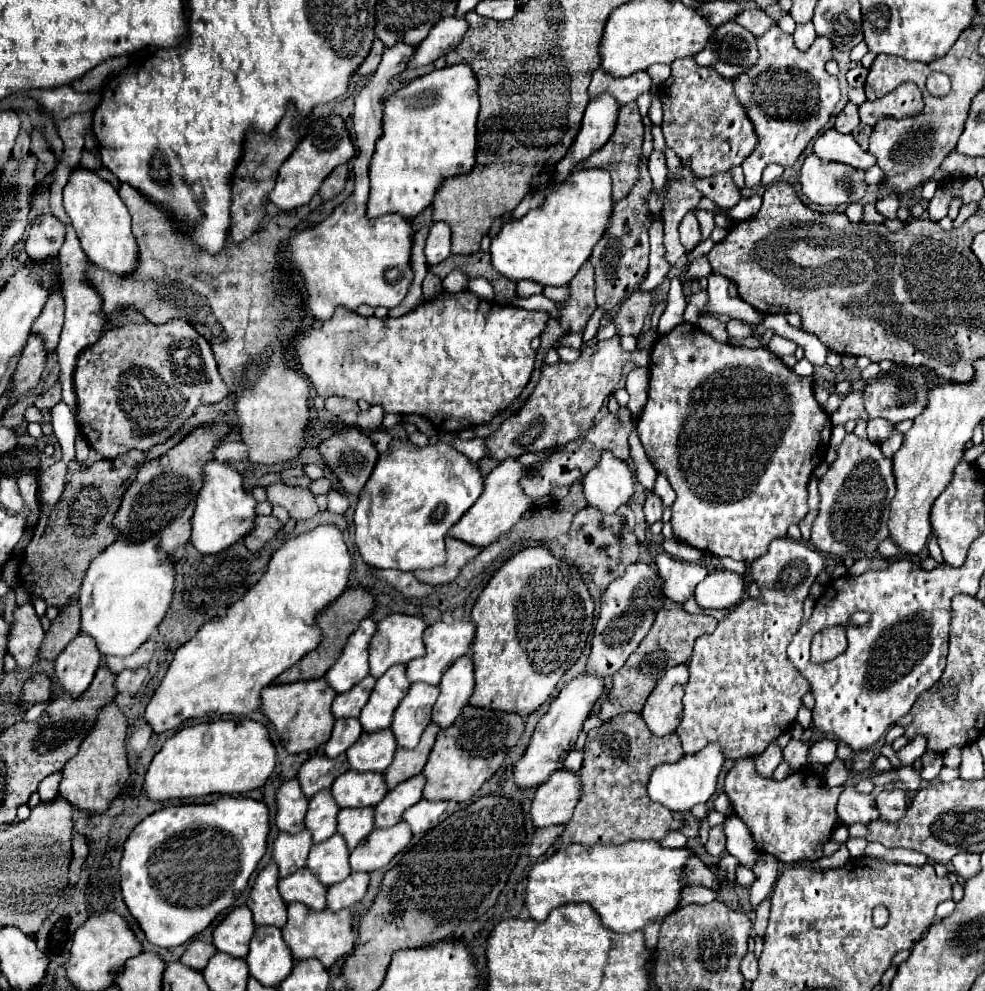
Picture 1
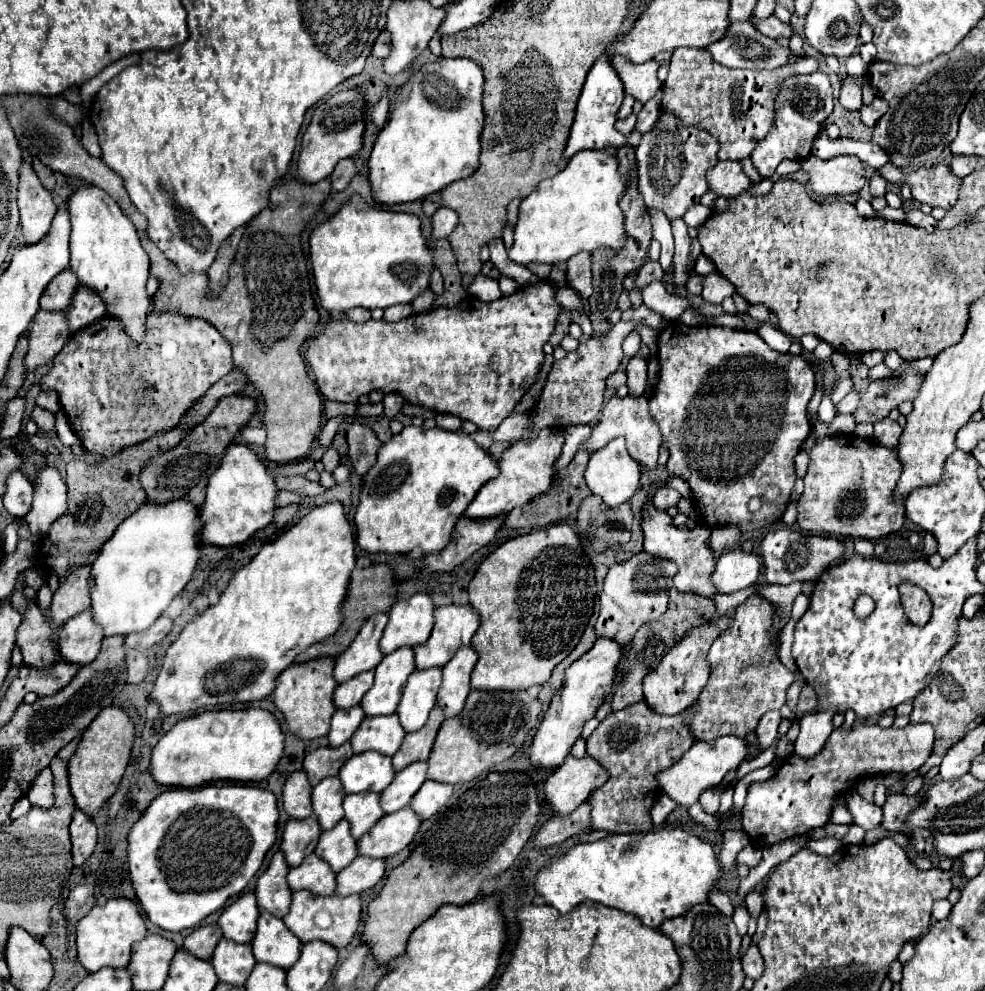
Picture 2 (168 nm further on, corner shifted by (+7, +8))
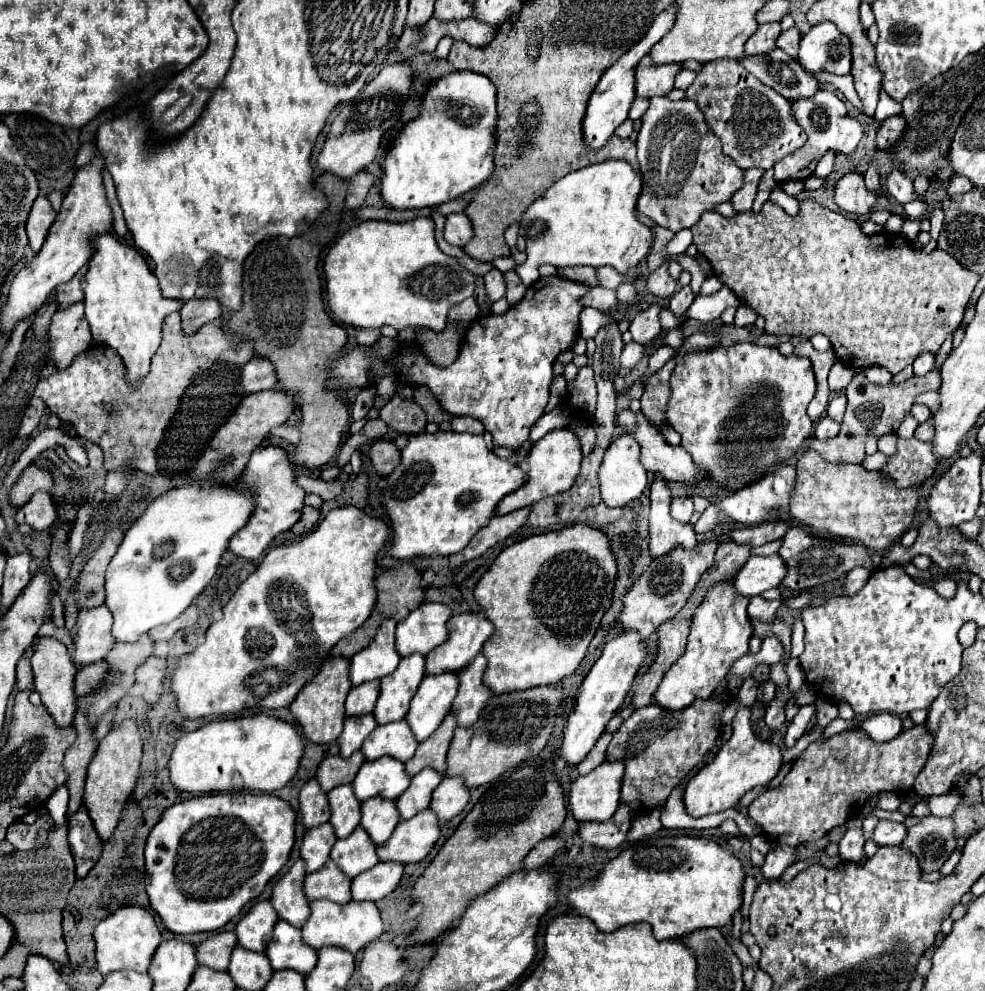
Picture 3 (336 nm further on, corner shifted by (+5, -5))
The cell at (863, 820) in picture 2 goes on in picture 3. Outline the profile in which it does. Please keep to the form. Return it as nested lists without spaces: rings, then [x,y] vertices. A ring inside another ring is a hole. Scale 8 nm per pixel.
[[[879,821],[871,839],[881,847],[881,845],[899,845],[905,839],[905,827],[903,823],[893,823],[893,821]]]

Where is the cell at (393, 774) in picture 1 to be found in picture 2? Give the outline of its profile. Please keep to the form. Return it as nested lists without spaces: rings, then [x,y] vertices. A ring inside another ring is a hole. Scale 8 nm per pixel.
[[[435,706],[431,710],[431,716],[429,716],[427,724],[421,730],[411,732],[411,734],[405,736],[403,746],[393,756],[393,768],[395,768],[395,772],[403,770],[405,766],[409,766],[409,764],[413,764],[417,760],[427,760],[429,758],[433,742],[435,742],[435,736],[439,732],[443,720],[445,720],[443,710],[439,706]]]

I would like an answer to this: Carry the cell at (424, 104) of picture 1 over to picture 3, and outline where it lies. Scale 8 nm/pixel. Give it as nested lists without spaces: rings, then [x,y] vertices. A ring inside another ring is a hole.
[[[455,71],[439,81],[431,83],[421,99],[419,117],[405,123],[397,143],[385,157],[383,177],[381,177],[381,197],[385,205],[393,209],[417,209],[435,207],[457,199],[477,185],[489,179],[493,173],[493,149],[495,149],[495,85],[481,73],[475,71]]]

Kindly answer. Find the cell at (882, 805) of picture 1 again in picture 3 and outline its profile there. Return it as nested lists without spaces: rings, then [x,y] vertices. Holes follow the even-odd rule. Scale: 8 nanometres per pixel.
[[[909,815],[903,825],[907,829],[907,837],[901,843],[901,849],[909,849],[917,857],[921,871],[939,871],[955,849],[949,817],[927,815],[919,819]]]

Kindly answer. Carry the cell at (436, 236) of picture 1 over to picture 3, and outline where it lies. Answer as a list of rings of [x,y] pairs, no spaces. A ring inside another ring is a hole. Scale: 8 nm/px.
[[[465,213],[447,215],[443,237],[449,245],[457,245],[457,247],[463,247],[473,237],[473,229],[471,229],[471,223],[465,217]]]

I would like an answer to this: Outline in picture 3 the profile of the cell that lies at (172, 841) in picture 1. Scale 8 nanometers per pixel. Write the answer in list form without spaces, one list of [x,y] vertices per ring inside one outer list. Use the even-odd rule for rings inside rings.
[[[217,793],[217,795],[203,795],[203,797],[193,797],[189,801],[175,803],[167,807],[159,819],[159,823],[151,829],[147,843],[145,843],[145,871],[149,875],[149,885],[147,885],[147,895],[149,895],[149,905],[151,909],[161,917],[163,925],[167,931],[175,935],[191,935],[191,933],[211,933],[221,929],[227,921],[231,921],[235,915],[241,913],[245,903],[251,899],[257,899],[265,885],[269,883],[271,877],[279,873],[279,869],[287,863],[291,847],[295,843],[295,813],[285,803],[283,799],[275,795],[227,795],[227,793]]]

